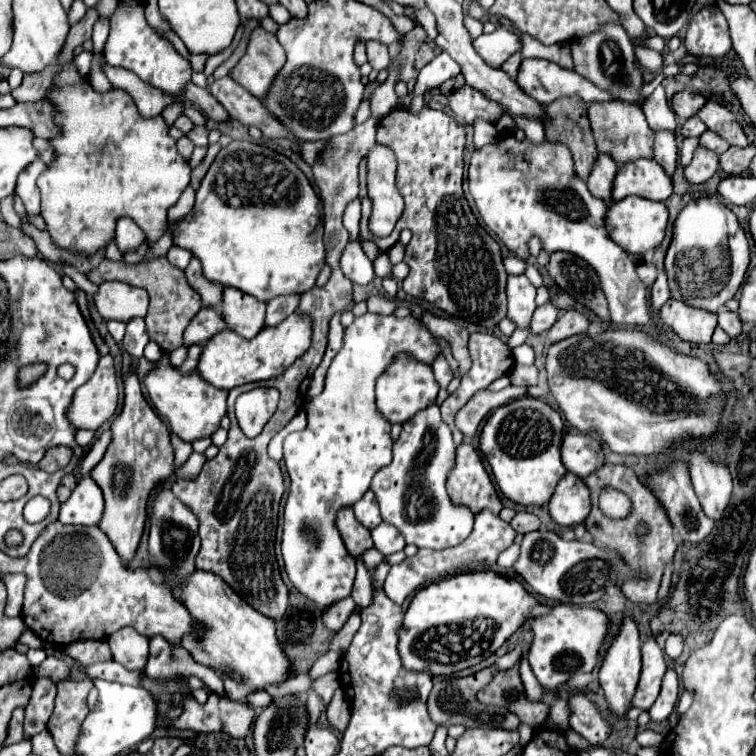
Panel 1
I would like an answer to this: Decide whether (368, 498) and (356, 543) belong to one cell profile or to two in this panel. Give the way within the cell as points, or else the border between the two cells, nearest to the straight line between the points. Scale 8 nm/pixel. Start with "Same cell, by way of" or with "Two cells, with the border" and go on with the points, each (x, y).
Two cells, with the border (352, 506), (355, 517), (359, 520), (359, 523), (362, 523), (367, 529), (371, 530)

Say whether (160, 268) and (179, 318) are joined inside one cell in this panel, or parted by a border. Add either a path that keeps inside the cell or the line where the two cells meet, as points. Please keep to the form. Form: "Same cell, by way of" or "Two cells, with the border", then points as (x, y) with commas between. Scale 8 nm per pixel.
Same cell, by way of (167, 297)

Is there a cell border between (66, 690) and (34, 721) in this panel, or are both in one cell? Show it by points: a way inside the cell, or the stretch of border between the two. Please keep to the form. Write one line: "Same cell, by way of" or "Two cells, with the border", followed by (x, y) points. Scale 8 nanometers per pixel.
Two cells, with the border (46, 730), (47, 721), (49, 721), (49, 717), (52, 715), (54, 709), (54, 702), (57, 694), (56, 684)

